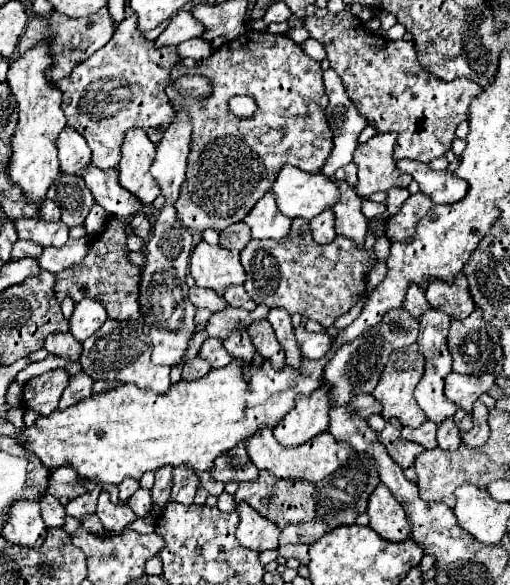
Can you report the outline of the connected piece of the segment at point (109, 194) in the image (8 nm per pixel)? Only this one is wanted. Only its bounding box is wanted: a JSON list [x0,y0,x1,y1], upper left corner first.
[80,166,152,218]

